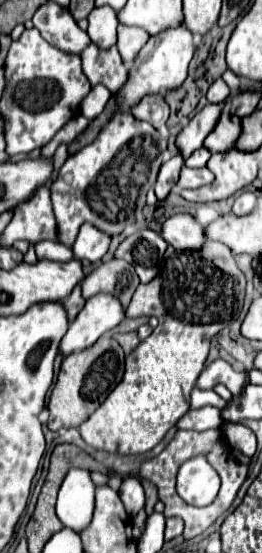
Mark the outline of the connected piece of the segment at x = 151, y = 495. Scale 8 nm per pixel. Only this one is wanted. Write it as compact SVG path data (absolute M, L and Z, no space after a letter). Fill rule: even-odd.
M131 474L130 476L136 477L137 479L140 480L143 488L146 490L146 508L145 512L150 515L151 513L154 512L154 506L158 502L158 492L157 488L154 484L151 482L142 479L139 477L138 474Z

